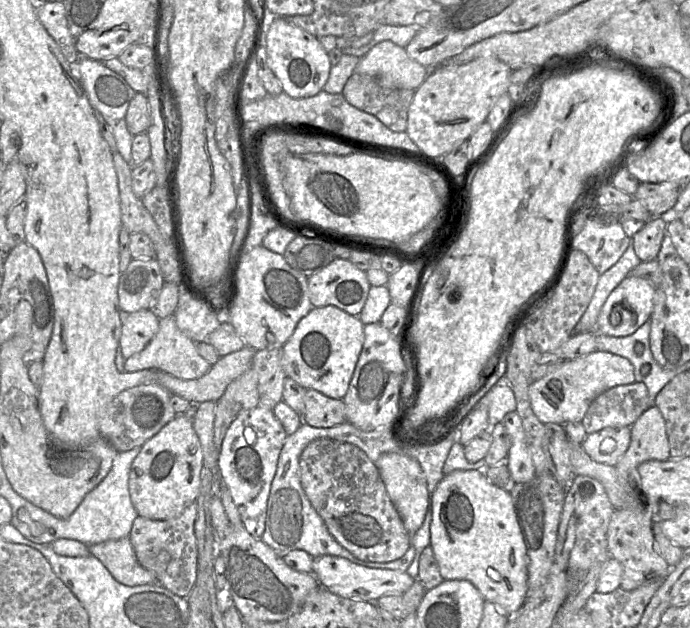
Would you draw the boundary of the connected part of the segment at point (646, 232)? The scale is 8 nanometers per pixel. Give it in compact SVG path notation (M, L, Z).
M654 216L632 237L632 244L637 257L642 262L656 260L666 235L668 218Z

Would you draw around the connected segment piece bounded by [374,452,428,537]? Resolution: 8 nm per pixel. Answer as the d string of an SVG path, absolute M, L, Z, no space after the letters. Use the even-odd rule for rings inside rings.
M389 452L382 454L374 463L393 505L412 537L423 524L428 507L427 482L419 462L406 454Z

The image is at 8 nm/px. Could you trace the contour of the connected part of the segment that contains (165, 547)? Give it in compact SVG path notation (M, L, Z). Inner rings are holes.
M194 502L176 518L151 520L138 516L129 536L139 564L155 573L158 584L182 598L189 596L197 578L198 551L195 536L197 514L197 505ZM161 551L167 551L170 554L171 559L168 564L161 564L157 560L157 555Z

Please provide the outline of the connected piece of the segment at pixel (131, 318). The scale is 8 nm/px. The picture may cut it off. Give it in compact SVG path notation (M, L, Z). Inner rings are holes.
M150 310L129 313L123 323L119 345L125 360L141 352L159 330L160 319Z

